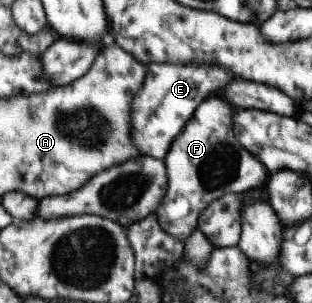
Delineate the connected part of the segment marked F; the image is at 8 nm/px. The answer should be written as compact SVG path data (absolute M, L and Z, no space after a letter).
M216 95L202 100L193 111L192 117L184 124L184 128L173 140L163 157L167 182L165 192L155 213L159 228L170 237L184 242L197 227L198 214L212 200L224 194L240 194L242 191L263 186L269 172L261 160L250 155L232 134L231 113L235 107Z

